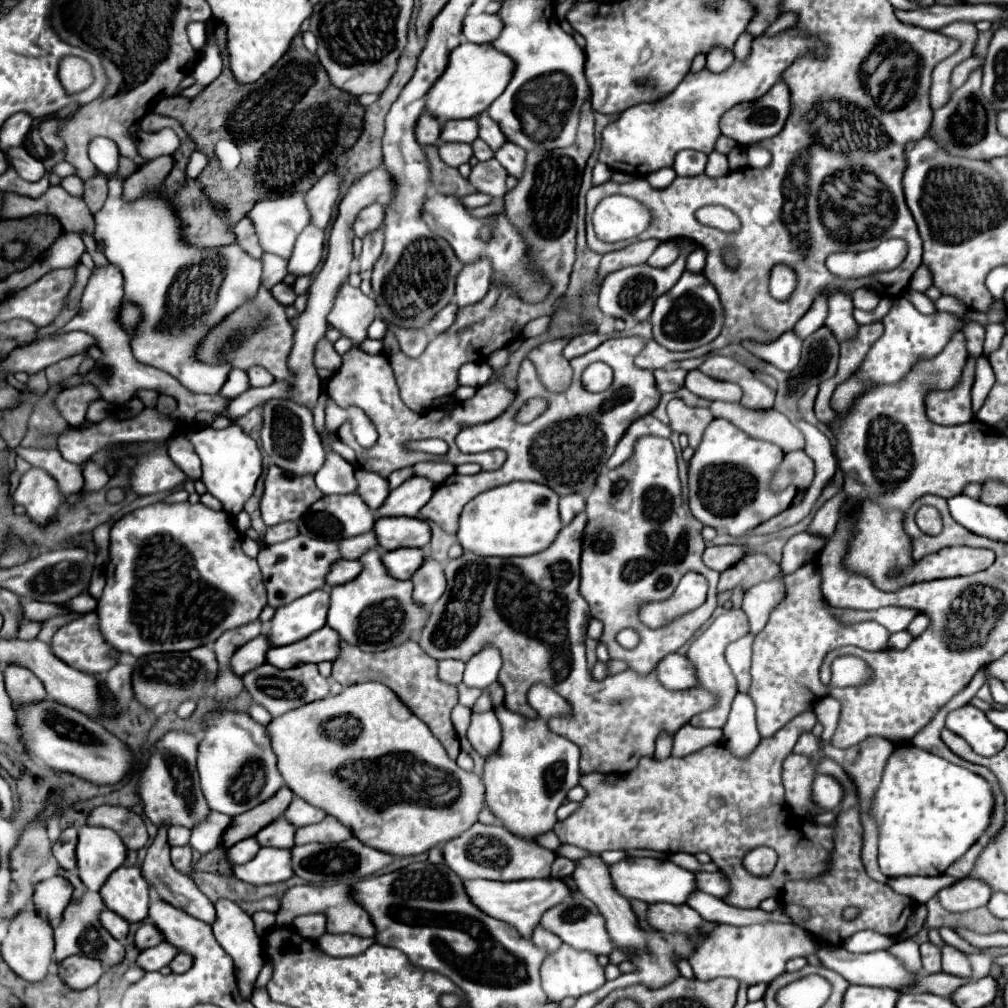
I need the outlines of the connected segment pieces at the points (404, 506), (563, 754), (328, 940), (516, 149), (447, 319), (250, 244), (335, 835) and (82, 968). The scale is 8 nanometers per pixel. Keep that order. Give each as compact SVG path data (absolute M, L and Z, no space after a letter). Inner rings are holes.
M413 476L407 482L403 482L399 488L391 490L391 494L383 502L383 506L377 510L377 516L409 516L409 518L415 518L419 514L419 510L433 496L433 490L435 490L433 482L419 478L419 476Z
M499 706L495 714L503 728L503 740L501 740L501 748L485 762L485 772L483 772L485 804L511 834L537 842L541 834L547 834L555 826L557 822L555 810L565 802L565 792L579 784L579 776L581 776L579 748L573 742L565 740L563 736L549 732L547 722L543 718L525 720L525 716L517 716L515 712L505 710L503 706Z
M323 934L317 940L317 946L321 946L321 950L327 956L357 956L361 952L365 952L365 948L369 948L373 940L371 938L361 938L361 936L353 936L353 934Z
M509 140L495 152L497 162L507 170L511 176L521 176L521 168L525 168L525 150L517 144L511 144Z
M447 304L441 312L437 312L437 314L431 318L431 322L429 322L427 326L429 326L435 334L445 332L445 330L453 324L453 320L455 320L455 310L457 310L455 304Z
M243 218L235 228L233 228L233 234L237 238L237 244L253 258L259 258L263 252L261 252L261 246L257 244L257 236L253 232L253 226L249 224L247 218Z
M327 816L325 820L313 824L313 826L303 826L297 828L295 832L295 844L309 844L309 842L341 842L349 840L351 832L341 826L335 818Z
M69 956L57 962L57 972L71 990L85 990L101 978L103 968L99 960L87 956Z

